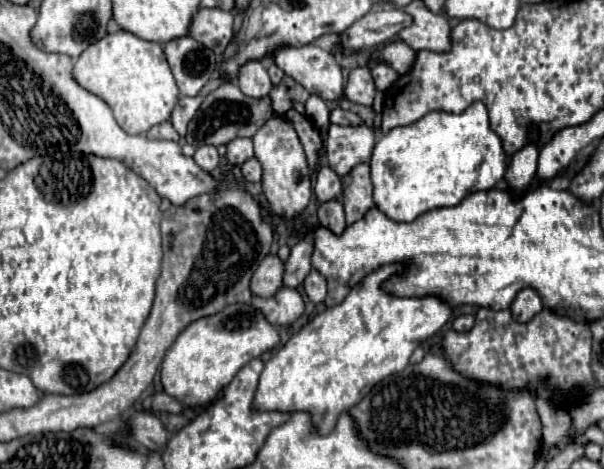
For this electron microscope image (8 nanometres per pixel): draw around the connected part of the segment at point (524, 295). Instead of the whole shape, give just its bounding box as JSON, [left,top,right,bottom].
[509,288,543,322]

